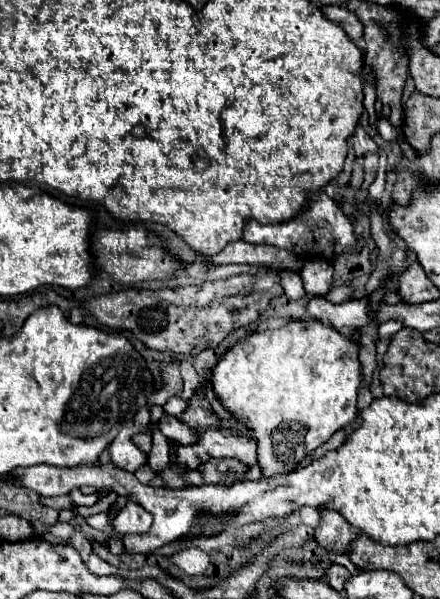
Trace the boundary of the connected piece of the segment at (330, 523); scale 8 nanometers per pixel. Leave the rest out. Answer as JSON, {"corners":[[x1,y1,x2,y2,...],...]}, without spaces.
{"corners":[[320,509,322,515,322,523,316,529,316,541,324,547,330,549,334,553,348,553,348,547,352,545,352,541,358,537,358,533,350,527,350,523,344,521,342,515,330,511,330,509]]}

